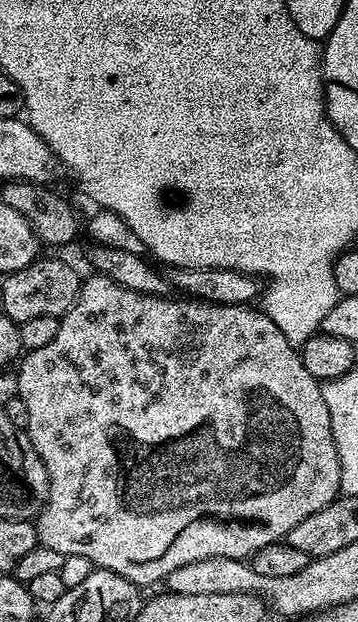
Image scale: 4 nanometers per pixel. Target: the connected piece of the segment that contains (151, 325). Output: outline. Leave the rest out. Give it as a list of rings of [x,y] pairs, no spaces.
[[[91,273],[88,279],[86,276],[80,282],[79,296],[61,316],[53,341],[41,349],[26,352],[17,367],[17,398],[25,401],[25,409],[29,413],[29,425],[25,430],[49,473],[47,504],[34,520],[39,546],[54,549],[62,555],[89,557],[92,565],[98,565],[104,571],[121,573],[121,577],[140,589],[146,589],[150,583],[162,584],[173,569],[189,565],[189,561],[205,561],[209,557],[246,560],[265,545],[280,542],[293,525],[305,521],[305,517],[311,517],[317,509],[325,509],[325,505],[341,494],[341,461],[333,441],[323,388],[320,380],[305,369],[296,344],[290,343],[285,333],[281,333],[281,329],[277,329],[277,325],[273,325],[271,318],[258,306],[200,303],[190,297],[171,298],[137,293],[133,289],[125,289],[125,285],[117,285],[117,281],[109,277]]]

